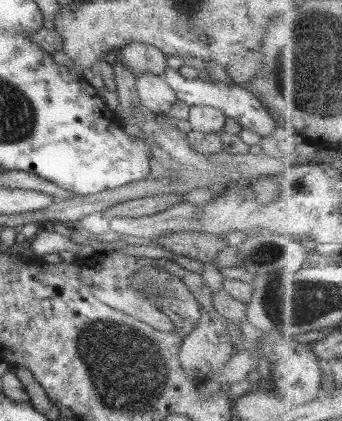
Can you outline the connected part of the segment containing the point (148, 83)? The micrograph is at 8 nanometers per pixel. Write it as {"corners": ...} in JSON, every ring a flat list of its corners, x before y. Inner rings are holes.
{"corners":[[148,71,140,73,136,86,141,104,157,115,168,114,170,107,178,101,174,89,161,75]]}

